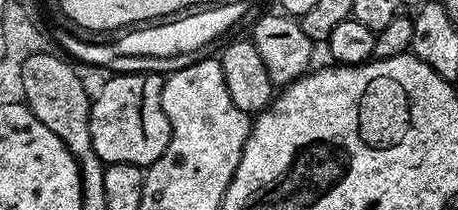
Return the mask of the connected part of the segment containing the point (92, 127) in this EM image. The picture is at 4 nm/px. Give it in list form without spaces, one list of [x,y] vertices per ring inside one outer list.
[[[121,73],[106,78],[108,81],[94,94],[91,102],[91,118],[89,119],[89,135],[93,139],[93,149],[103,160],[104,166],[117,163],[129,163],[146,167],[153,164],[161,155],[165,155],[165,147],[171,142],[169,119],[165,115],[165,107],[161,107],[161,91],[164,78],[158,73]]]

